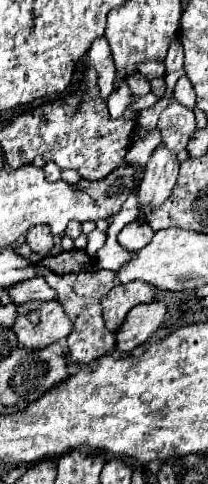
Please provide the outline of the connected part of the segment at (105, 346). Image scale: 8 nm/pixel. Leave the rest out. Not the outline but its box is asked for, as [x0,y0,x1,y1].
[35,264,115,364]

